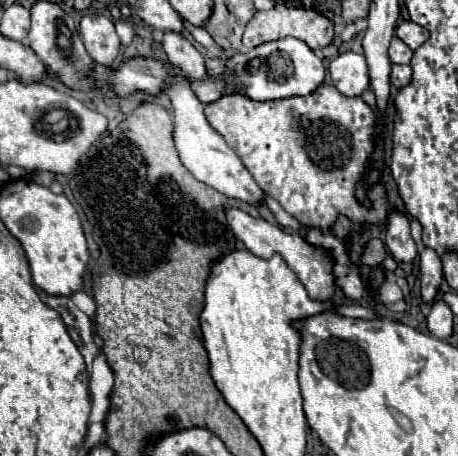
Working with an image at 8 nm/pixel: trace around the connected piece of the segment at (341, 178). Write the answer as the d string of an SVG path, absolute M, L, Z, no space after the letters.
M320 85L306 97L288 97L264 103L252 101L244 95L226 95L216 103L206 105L204 115L208 123L224 137L228 147L236 151L262 191L272 195L272 199L276 199L284 207L284 211L296 217L304 227L326 229L336 221L340 213L346 215L352 223L378 223L386 219L388 201L382 183L370 191L370 209L364 209L354 197L356 181L362 179L364 165L374 151L372 133L376 121L374 109L368 107L360 97L344 97L340 95L340 91L336 91L334 85Z

